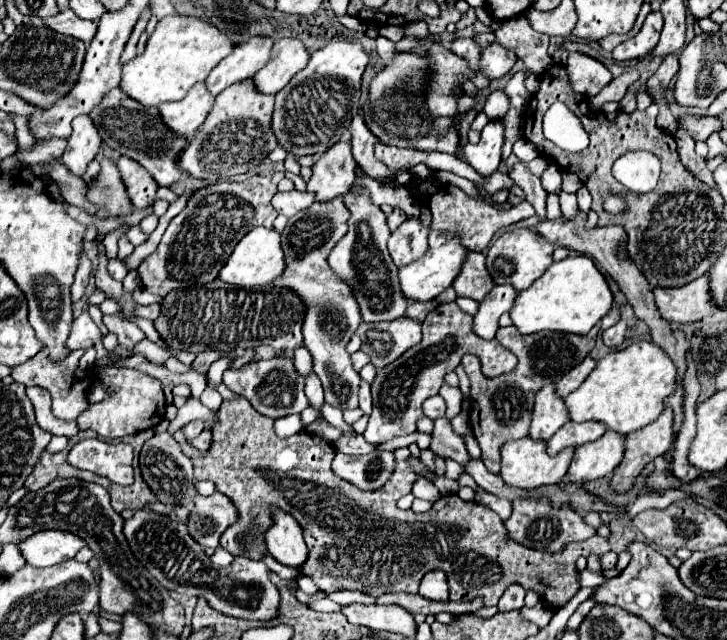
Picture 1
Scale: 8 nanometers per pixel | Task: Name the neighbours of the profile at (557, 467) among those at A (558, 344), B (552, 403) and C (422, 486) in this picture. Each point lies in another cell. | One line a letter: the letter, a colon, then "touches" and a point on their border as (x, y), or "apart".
A: touches (502, 445)
B: touches (536, 439)
C: apart

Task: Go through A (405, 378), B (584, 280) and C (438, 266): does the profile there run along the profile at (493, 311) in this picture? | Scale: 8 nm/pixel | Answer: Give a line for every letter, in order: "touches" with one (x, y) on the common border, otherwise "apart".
A: touches (476, 333)
B: touches (513, 302)
C: apart

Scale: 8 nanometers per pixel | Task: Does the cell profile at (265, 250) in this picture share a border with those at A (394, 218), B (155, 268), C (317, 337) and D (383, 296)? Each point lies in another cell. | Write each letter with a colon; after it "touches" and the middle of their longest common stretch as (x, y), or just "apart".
A: apart
B: touches (237, 244)
C: touches (283, 257)
D: apart

